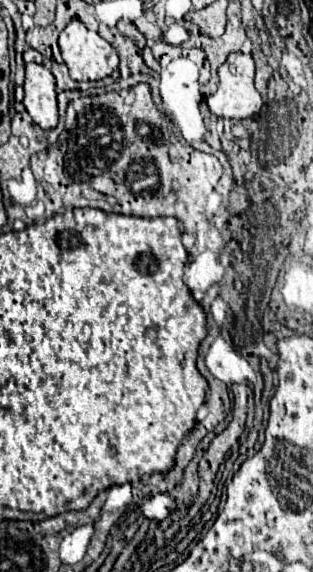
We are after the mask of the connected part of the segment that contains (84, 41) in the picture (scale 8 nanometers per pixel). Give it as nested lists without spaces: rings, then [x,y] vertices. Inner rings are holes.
[[[72,21],[70,25],[66,25],[66,29],[60,33],[58,45],[74,81],[100,81],[112,75],[112,71],[116,71],[118,67],[118,53],[112,49],[112,45],[104,41],[96,31],[88,31],[80,21]]]

